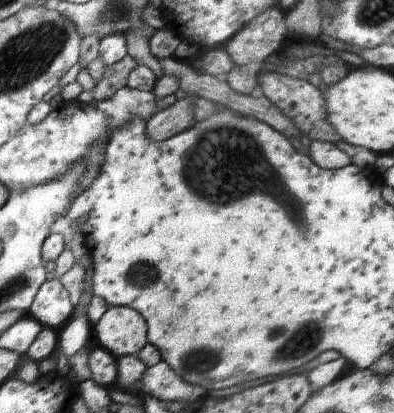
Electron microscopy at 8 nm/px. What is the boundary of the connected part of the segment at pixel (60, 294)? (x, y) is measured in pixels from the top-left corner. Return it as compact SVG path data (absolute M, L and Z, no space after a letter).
M54 278L39 287L27 315L45 327L57 328L67 322L73 313L74 306L67 289L60 279Z

